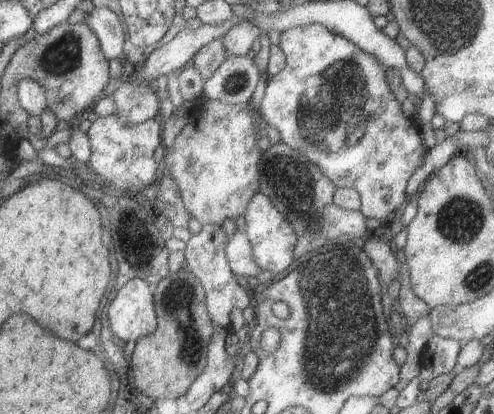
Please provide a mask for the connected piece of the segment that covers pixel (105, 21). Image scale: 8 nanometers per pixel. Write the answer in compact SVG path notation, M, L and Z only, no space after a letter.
M94 7L92 11L86 13L83 22L87 23L87 26L97 35L102 53L107 59L125 61L122 58L125 34L119 17L112 10L107 7Z

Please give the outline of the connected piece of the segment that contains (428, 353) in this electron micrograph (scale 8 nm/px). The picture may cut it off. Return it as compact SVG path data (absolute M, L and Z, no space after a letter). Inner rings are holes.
M431 335L421 353L417 380L430 381L440 374L456 370L456 356L460 351L460 346L461 342L458 340Z

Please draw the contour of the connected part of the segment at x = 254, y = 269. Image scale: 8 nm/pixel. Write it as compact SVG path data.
M236 230L227 238L224 251L233 274L241 274L245 277L257 276L261 269L253 260L251 245L245 233Z

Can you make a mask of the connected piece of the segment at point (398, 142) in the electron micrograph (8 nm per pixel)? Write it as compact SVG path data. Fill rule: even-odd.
M307 23L301 26L291 27L290 29L280 32L278 45L285 55L285 66L266 81L264 93L259 102L258 111L262 116L265 128L275 128L280 136L280 141L289 145L289 148L297 149L307 160L310 160L317 169L319 169L335 186L349 187L359 193L360 207L359 210L365 218L375 218L381 224L387 224L386 216L392 210L399 210L399 206L406 202L406 182L413 171L421 166L424 161L423 157L427 152L423 144L422 136L417 130L418 126L414 118L404 117L401 112L400 102L391 92L390 86L385 78L385 67L377 62L377 59L371 54L363 52L353 41L347 40L347 37L334 33L325 25L319 23Z

